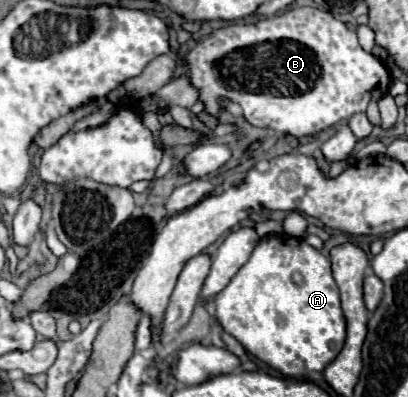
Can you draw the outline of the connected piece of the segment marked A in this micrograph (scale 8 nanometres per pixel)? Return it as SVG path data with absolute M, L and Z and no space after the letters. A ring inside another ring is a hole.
M266 236L256 244L250 260L238 270L230 284L216 296L216 320L232 334L252 356L280 370L284 376L304 378L310 372L322 372L340 352L346 338L346 320L340 308L338 286L332 278L330 260L320 250L300 238ZM300 274L302 284L294 284L292 276Z

